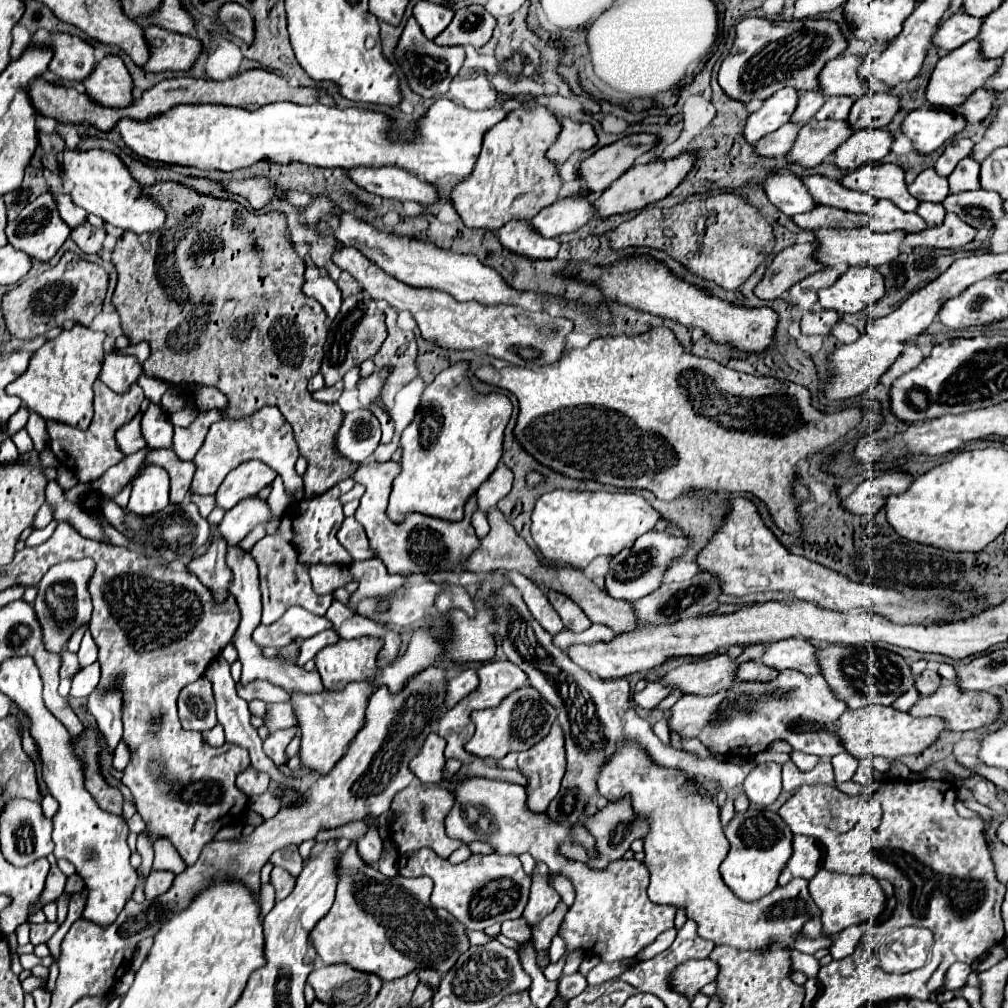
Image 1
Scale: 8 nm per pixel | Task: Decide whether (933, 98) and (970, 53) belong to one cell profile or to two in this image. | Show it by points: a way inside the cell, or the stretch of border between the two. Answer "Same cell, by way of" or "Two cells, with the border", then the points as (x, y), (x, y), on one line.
Same cell, by way of (951, 69)

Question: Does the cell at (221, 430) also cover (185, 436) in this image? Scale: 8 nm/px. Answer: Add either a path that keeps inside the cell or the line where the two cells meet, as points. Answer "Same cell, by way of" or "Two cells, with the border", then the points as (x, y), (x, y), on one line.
Two cells, with the border (193, 460), (195, 454), (200, 451), (201, 446), (204, 444), (210, 425), (225, 418)

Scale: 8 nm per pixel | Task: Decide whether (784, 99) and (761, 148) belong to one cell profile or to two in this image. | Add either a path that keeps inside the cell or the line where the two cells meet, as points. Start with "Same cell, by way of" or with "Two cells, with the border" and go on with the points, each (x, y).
Two cells, with the border (755, 144), (762, 137), (765, 137), (768, 133), (773, 133), (784, 123), (788, 123), (791, 120)

